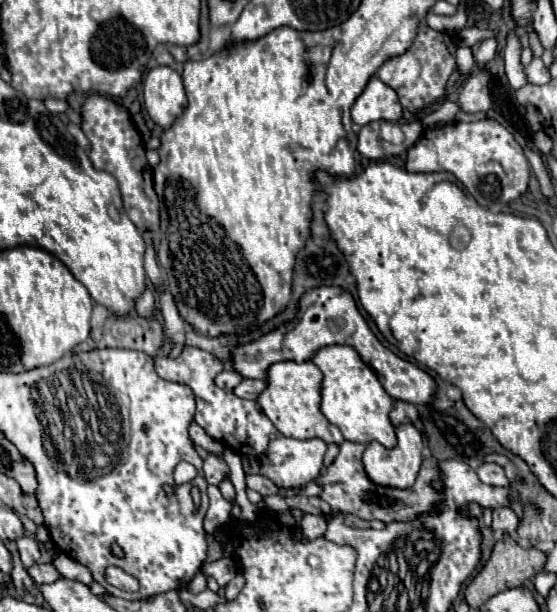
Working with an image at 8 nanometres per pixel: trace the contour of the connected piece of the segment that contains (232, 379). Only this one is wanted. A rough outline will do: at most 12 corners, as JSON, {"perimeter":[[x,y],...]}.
{"perimeter":[[226,368],[216,376],[220,388],[232,390],[242,376]]}

